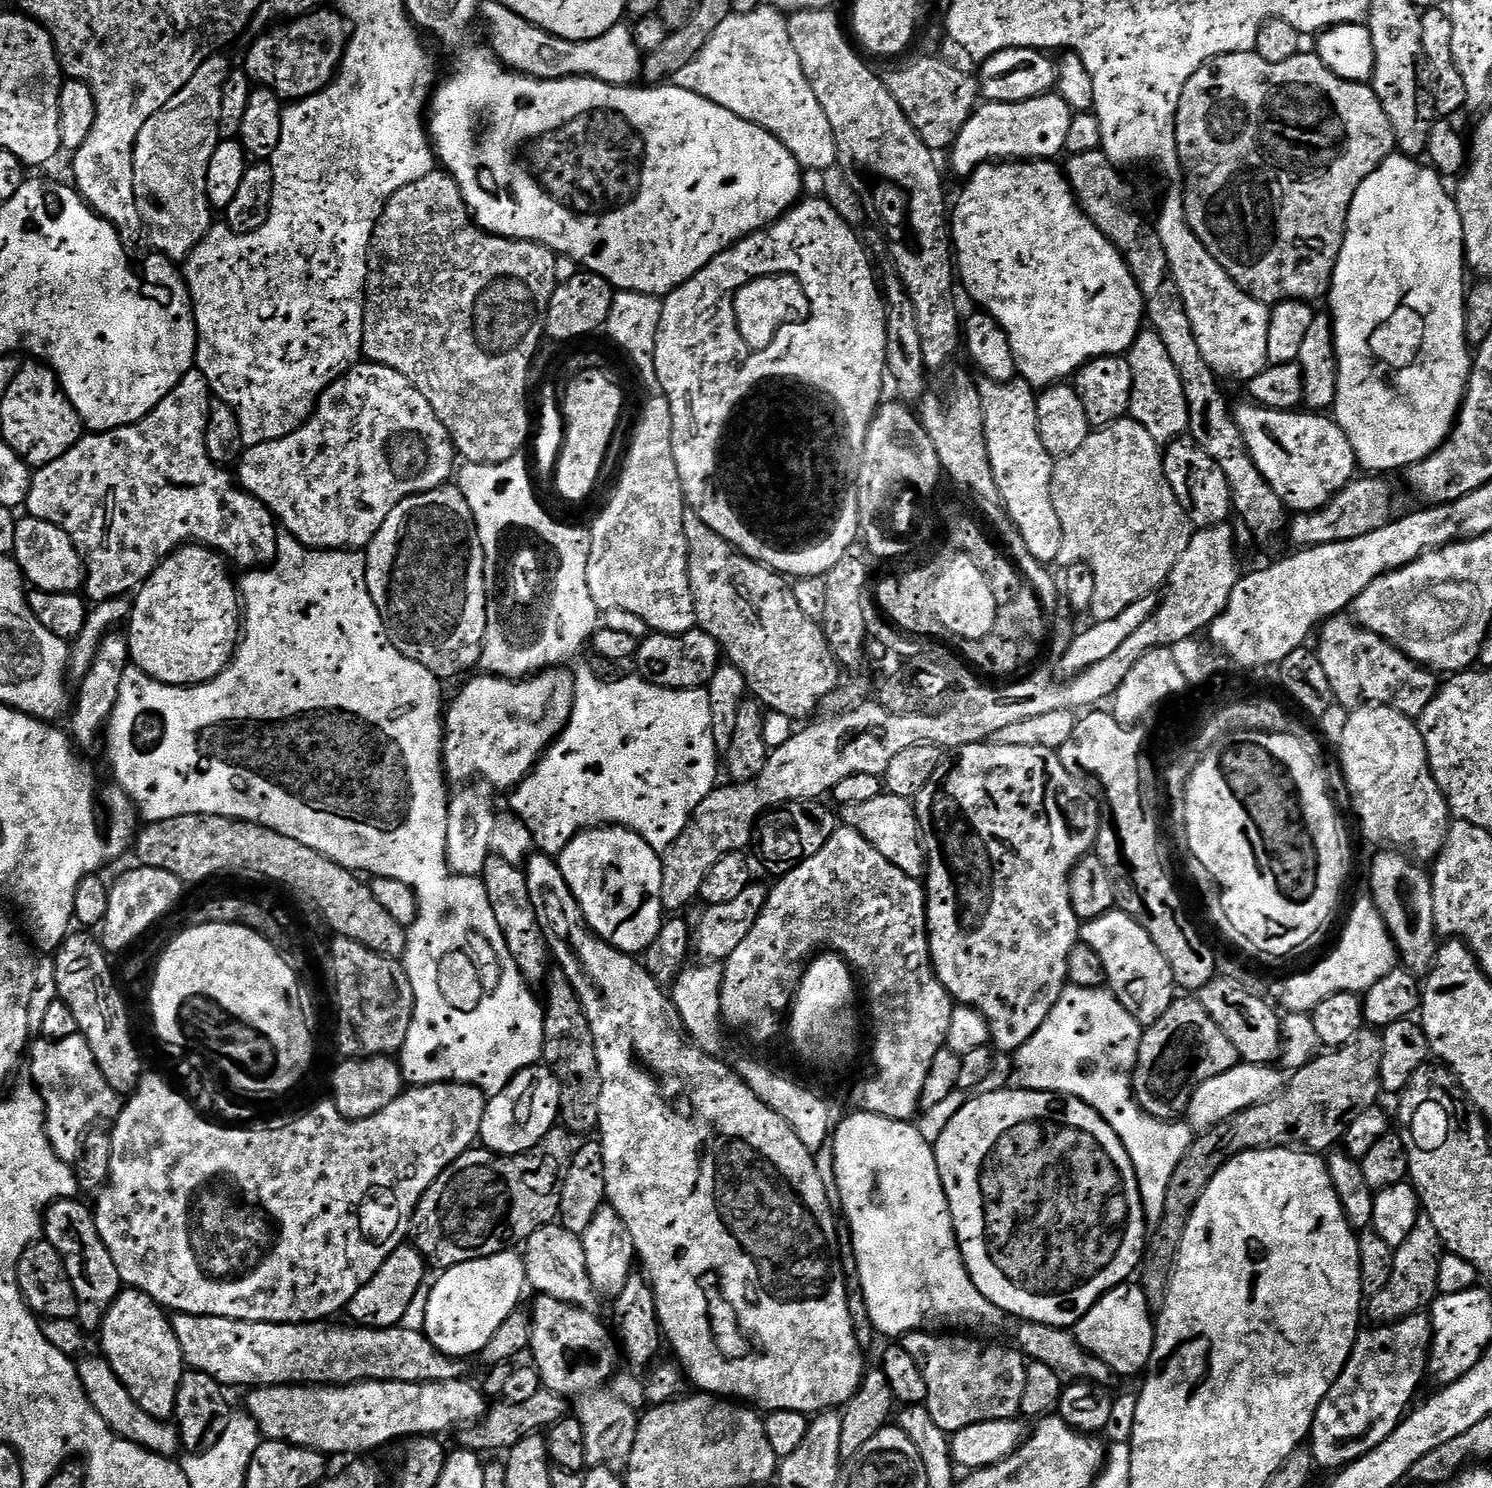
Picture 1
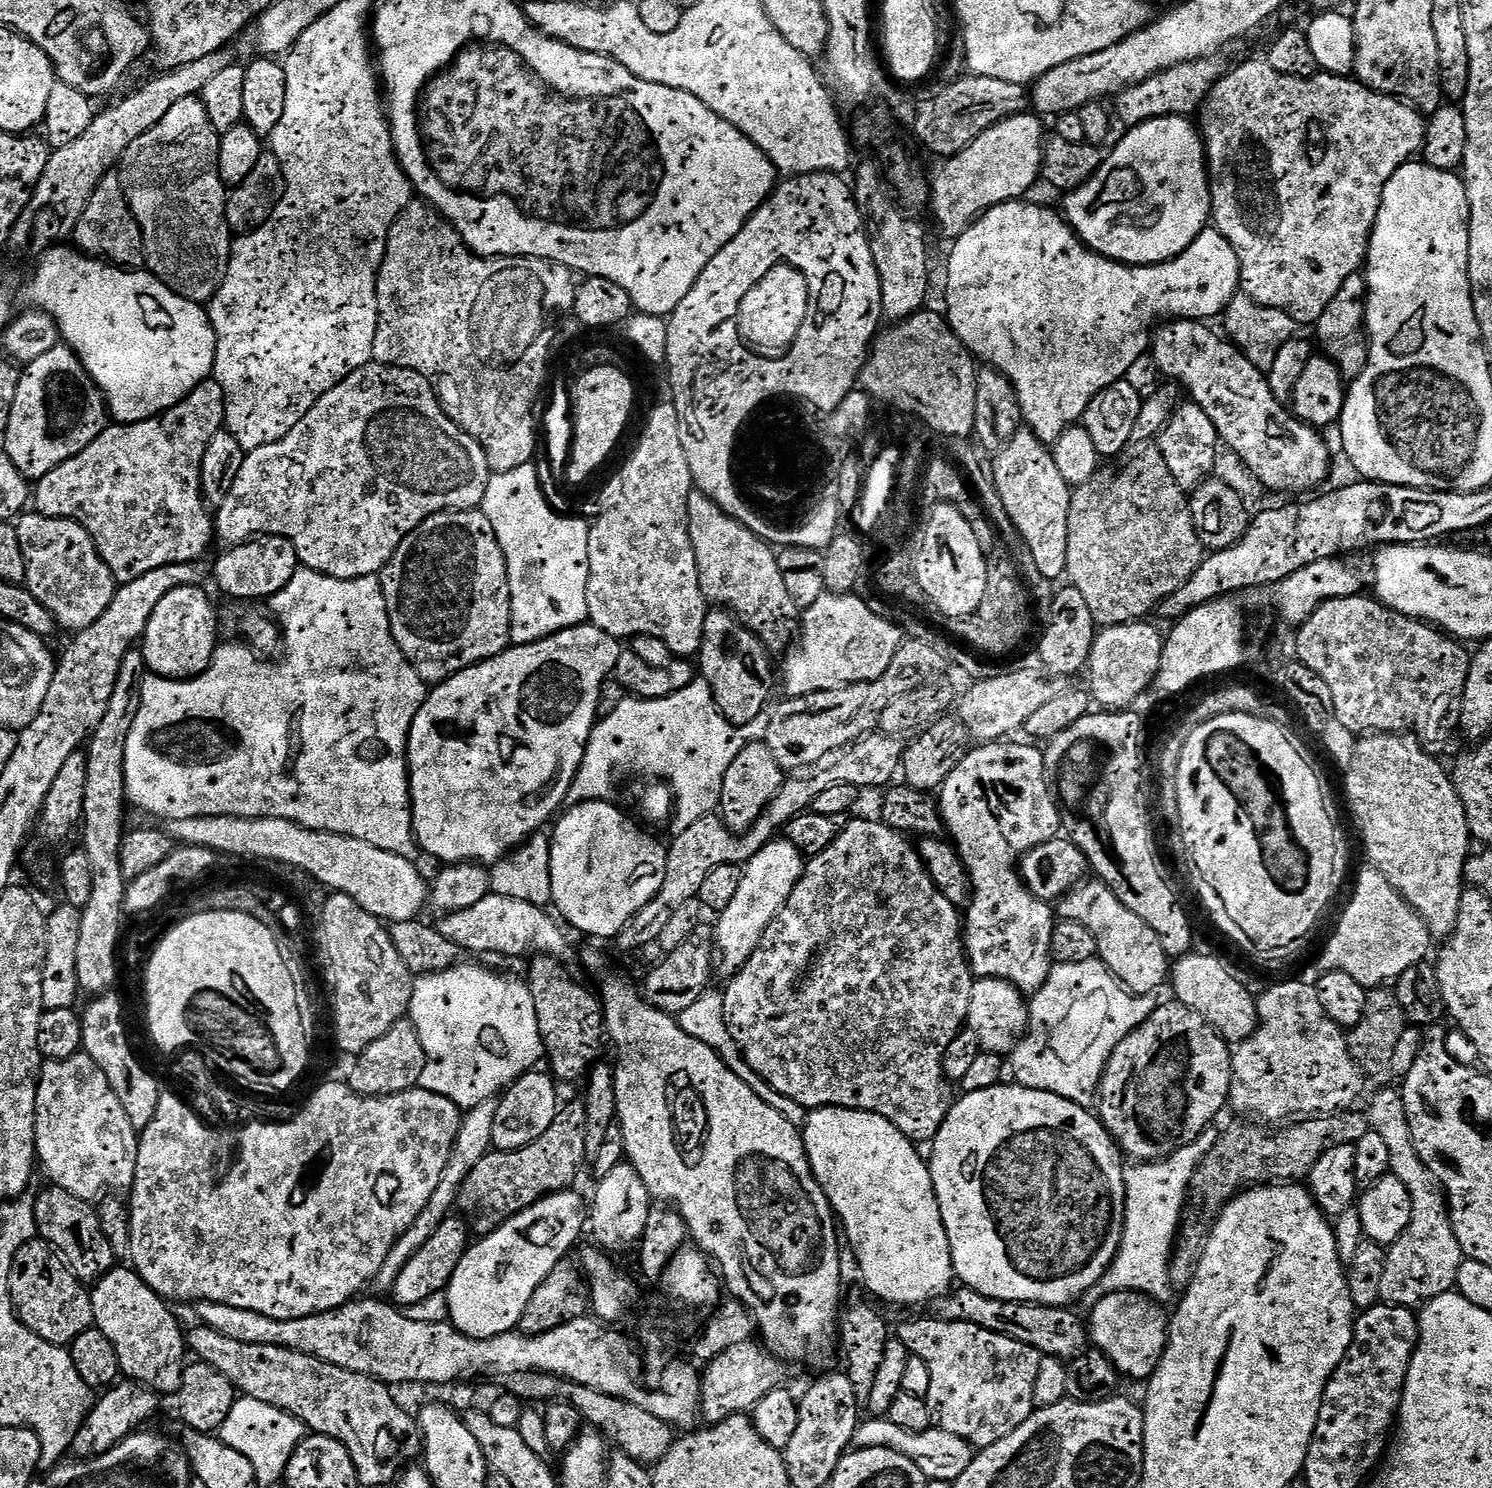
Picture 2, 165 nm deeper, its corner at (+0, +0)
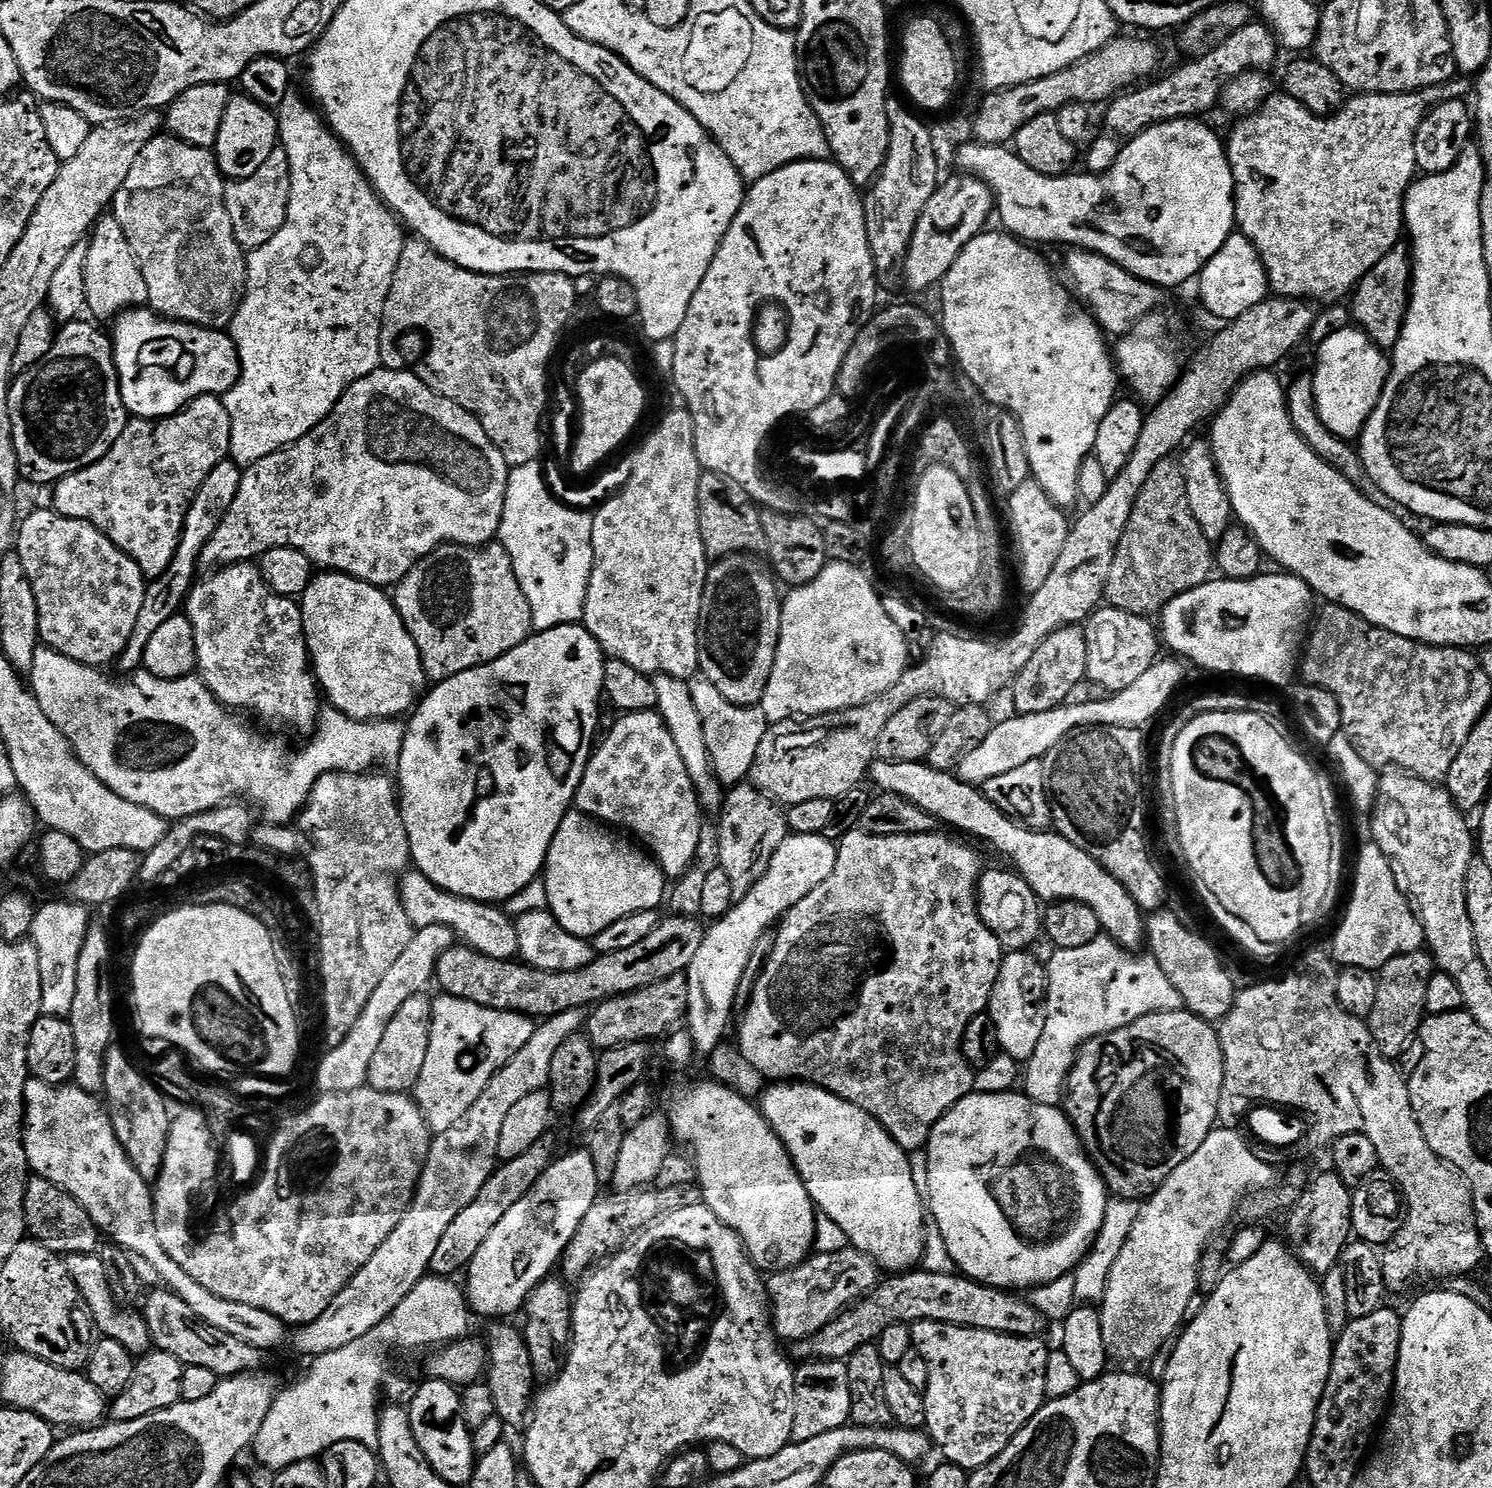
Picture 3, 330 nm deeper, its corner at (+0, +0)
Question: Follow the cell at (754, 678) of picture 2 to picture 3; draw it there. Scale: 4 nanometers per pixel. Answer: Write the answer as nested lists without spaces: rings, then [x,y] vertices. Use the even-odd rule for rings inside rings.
[[[752,554],[719,557],[708,569],[700,611],[700,672],[739,708],[759,705],[774,670],[782,626],[778,581],[756,560]]]

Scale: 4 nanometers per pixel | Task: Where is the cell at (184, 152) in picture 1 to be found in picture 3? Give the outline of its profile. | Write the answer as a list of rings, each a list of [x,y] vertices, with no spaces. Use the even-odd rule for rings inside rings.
[[[161,134],[155,136],[138,154],[138,162],[134,162],[134,167],[130,169],[130,175],[126,177],[126,182],[122,182],[122,190],[112,199],[110,205],[116,221],[122,226],[130,246],[134,250],[136,260],[142,270],[142,278],[146,282],[148,291],[148,304],[152,311],[167,316],[170,320],[181,320],[184,324],[197,324],[200,328],[214,328],[224,330],[231,325],[234,314],[240,309],[240,303],[244,301],[244,289],[248,287],[248,261],[245,249],[241,248],[238,238],[234,234],[234,226],[230,222],[230,214],[226,210],[224,201],[225,177],[220,175],[220,167],[216,164],[215,155],[207,148],[195,148],[186,142],[182,142],[178,137],[171,134]]]

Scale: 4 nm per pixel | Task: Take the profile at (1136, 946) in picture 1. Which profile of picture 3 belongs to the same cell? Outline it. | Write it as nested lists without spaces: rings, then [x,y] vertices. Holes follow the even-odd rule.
[[[877,758],[872,762],[870,780],[877,784],[877,789],[880,792],[898,794],[902,798],[914,802],[914,806],[926,810],[926,814],[930,814],[941,825],[949,824],[950,827],[958,828],[970,836],[977,836],[978,839],[985,840],[990,847],[997,848],[1009,860],[1007,863],[1019,872],[1020,877],[1032,887],[1034,894],[1042,902],[1073,900],[1079,904],[1090,906],[1090,910],[1094,910],[1094,914],[1098,914],[1098,922],[1103,935],[1108,936],[1124,949],[1140,950],[1145,947],[1146,916],[1136,905],[1134,898],[1126,890],[1126,886],[1122,886],[1122,882],[1118,882],[1118,878],[1111,876],[1093,856],[1086,854],[1086,850],[1078,850],[1078,846],[1074,846],[1074,842],[1070,842],[1059,832],[1025,828],[1019,820],[1012,820],[1002,810],[998,810],[998,806],[994,806],[994,802],[990,802],[987,794],[977,785],[965,783],[959,775],[952,772],[936,770],[927,762],[894,762]]]

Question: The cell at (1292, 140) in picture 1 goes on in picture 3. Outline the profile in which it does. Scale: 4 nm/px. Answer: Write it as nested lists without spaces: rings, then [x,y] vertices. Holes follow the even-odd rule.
[[[1455,76],[1446,83],[1440,83],[1433,88],[1426,88],[1423,92],[1399,92],[1398,94],[1382,94],[1381,92],[1366,92],[1353,95],[1345,99],[1344,106],[1330,116],[1316,116],[1302,102],[1298,102],[1293,96],[1287,94],[1269,95],[1251,114],[1245,115],[1232,128],[1232,133],[1226,136],[1226,151],[1230,170],[1234,174],[1236,183],[1236,228],[1258,250],[1258,254],[1264,263],[1264,269],[1268,275],[1268,287],[1277,296],[1288,296],[1291,300],[1340,300],[1349,295],[1360,283],[1368,271],[1386,254],[1390,254],[1401,243],[1405,235],[1404,227],[1404,196],[1413,180],[1417,179],[1418,169],[1416,155],[1414,154],[1414,142],[1418,126],[1422,126],[1424,117],[1437,104],[1447,100],[1466,100],[1474,92],[1473,81],[1466,76]]]

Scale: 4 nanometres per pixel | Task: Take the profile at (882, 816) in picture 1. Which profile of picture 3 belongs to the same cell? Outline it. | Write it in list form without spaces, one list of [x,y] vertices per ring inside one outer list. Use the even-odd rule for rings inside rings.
[[[985,867],[981,871],[980,883],[976,885],[976,905],[982,922],[1000,937],[1005,949],[1008,952],[1023,952],[1031,949],[1036,939],[1041,939],[1042,901],[1019,872],[1004,868]]]

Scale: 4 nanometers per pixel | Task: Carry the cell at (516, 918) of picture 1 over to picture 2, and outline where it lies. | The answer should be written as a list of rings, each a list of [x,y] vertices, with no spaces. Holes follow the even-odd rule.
[[[536,954],[531,960],[526,983],[534,999],[546,1062],[550,1064],[549,1069],[557,1081],[581,1081],[593,1067],[596,1060],[593,1055],[599,1050],[602,1042],[604,1043],[606,1036],[604,1011],[599,997],[568,977],[557,957]]]

